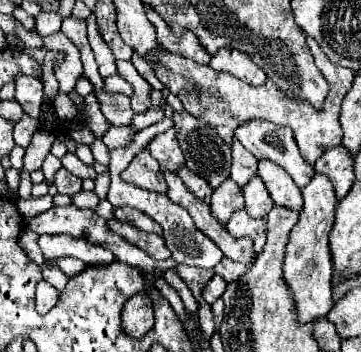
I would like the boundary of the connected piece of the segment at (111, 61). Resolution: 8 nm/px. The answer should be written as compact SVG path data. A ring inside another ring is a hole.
M90 16L86 24L88 24L88 40L90 40L90 46L92 46L92 50L94 50L96 62L98 62L98 66L100 66L100 74L102 74L104 78L116 74L116 58L114 58L114 54L110 52L110 48L106 46L106 42L100 38L94 16Z

